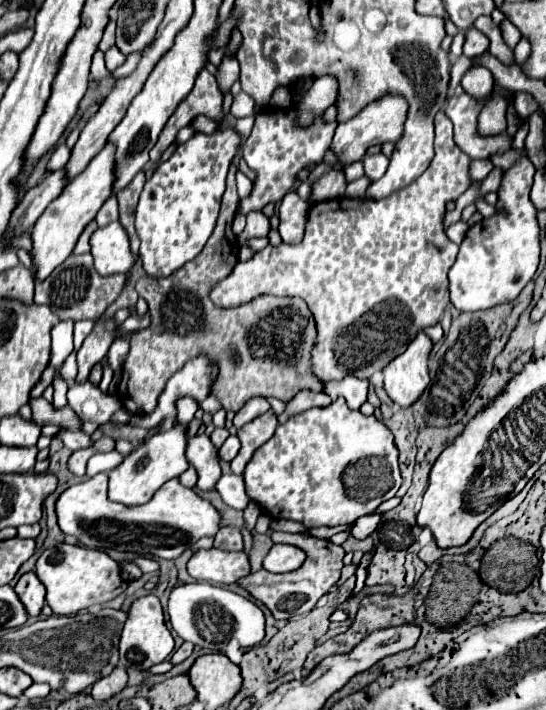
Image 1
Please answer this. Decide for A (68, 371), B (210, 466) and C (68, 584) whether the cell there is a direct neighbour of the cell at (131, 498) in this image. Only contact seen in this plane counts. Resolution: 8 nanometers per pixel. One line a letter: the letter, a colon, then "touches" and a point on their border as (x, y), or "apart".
A: apart
B: touches (185, 453)
C: apart

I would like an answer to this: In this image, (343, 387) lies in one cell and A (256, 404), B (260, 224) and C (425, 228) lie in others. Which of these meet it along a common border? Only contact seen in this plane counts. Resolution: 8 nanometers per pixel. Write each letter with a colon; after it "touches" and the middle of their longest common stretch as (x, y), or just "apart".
A: apart
B: apart
C: touches (345, 377)

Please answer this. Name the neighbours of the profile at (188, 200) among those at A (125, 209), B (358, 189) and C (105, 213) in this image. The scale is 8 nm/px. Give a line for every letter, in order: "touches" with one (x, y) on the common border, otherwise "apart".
A: touches (134, 219)
B: apart
C: apart

